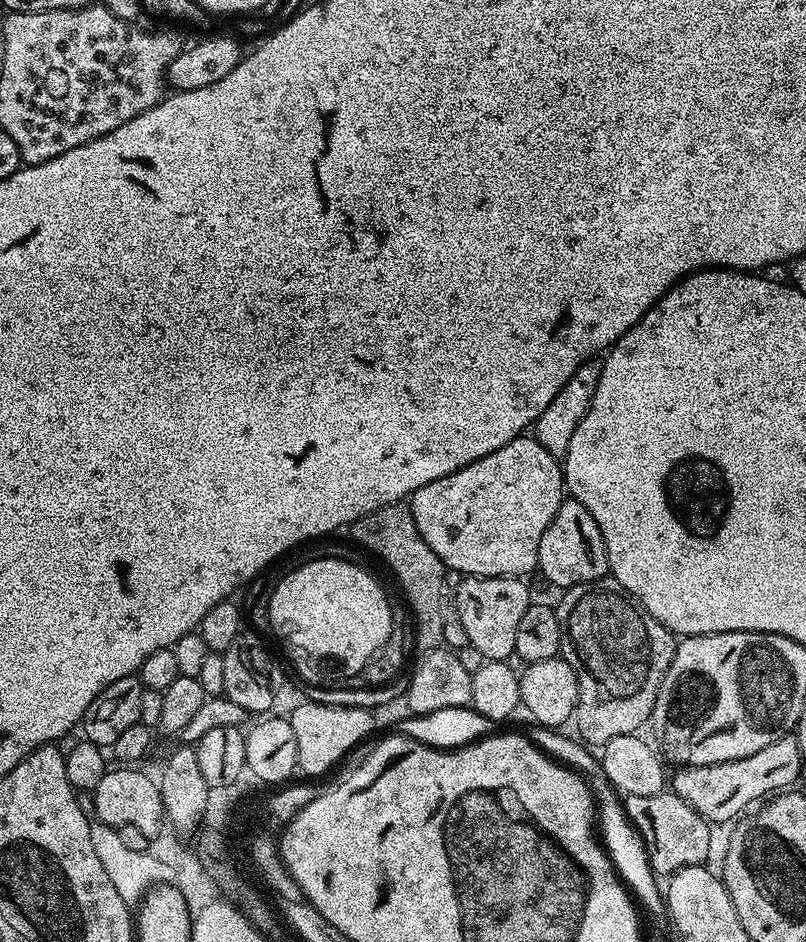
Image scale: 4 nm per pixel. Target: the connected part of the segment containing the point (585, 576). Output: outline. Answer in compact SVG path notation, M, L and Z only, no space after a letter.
M565 499L558 514L554 514L550 526L546 526L546 534L542 534L542 542L538 546L538 572L557 590L602 580L609 575L602 530L598 530L598 522L594 522L590 510L586 510L582 502Z

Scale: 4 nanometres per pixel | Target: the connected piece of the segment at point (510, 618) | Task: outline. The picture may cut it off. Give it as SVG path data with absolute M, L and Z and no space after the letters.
M464 576L456 588L455 619L462 622L466 638L485 660L508 660L514 653L514 637L522 614L534 596L528 593L525 581L518 576Z

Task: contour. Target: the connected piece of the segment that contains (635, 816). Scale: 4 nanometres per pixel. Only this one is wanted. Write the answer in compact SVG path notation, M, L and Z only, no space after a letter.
M671 790L653 796L624 796L622 803L628 821L636 829L648 853L648 863L657 877L667 878L686 866L704 864L712 848L709 821L698 814L685 800Z

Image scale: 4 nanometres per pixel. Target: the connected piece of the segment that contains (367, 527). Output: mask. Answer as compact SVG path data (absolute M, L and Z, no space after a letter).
M407 503L387 504L350 525L350 533L368 552L380 556L380 560L392 571L394 579L400 583L408 604L412 607L412 616L416 619L417 653L433 652L444 644L442 629L448 618L444 613L444 563L426 546L426 538L418 534L414 526L414 514Z

